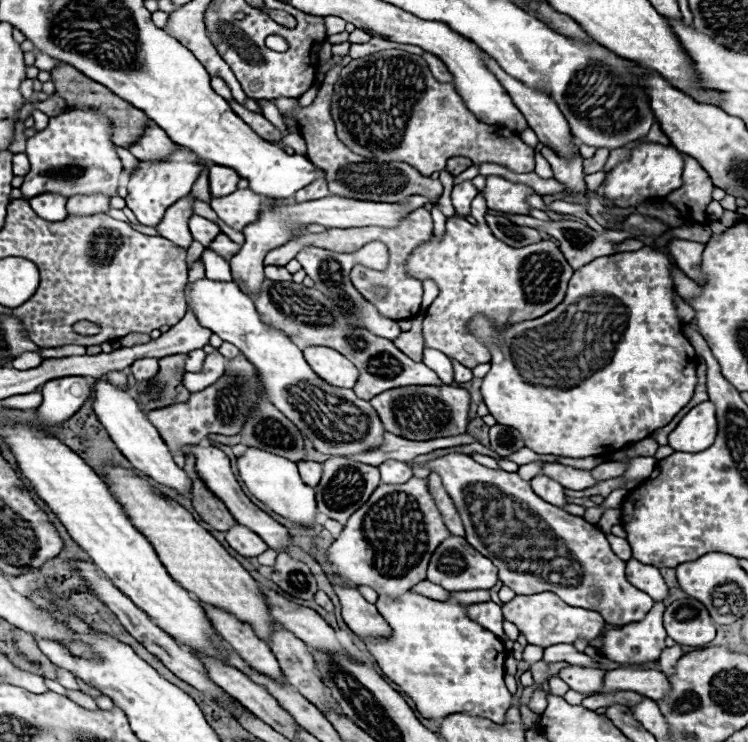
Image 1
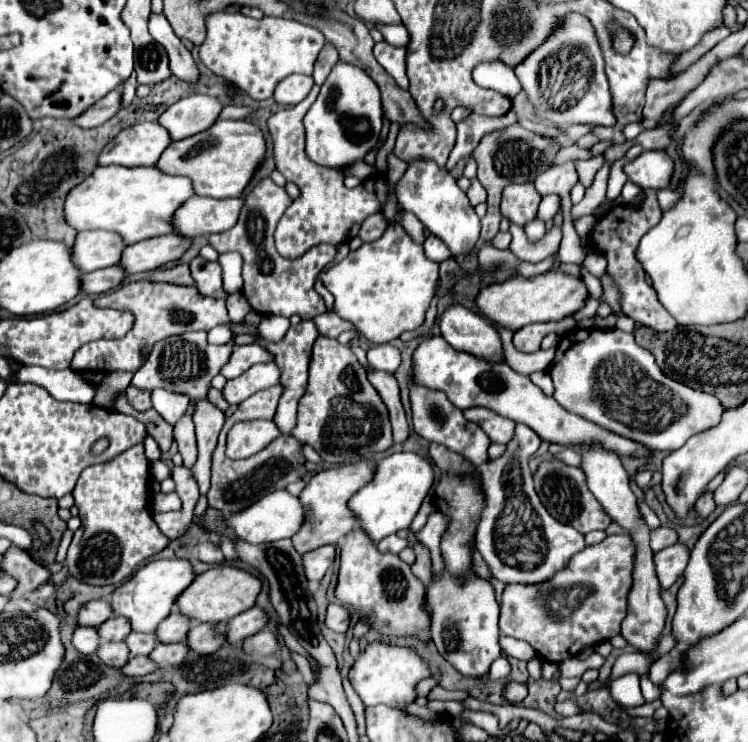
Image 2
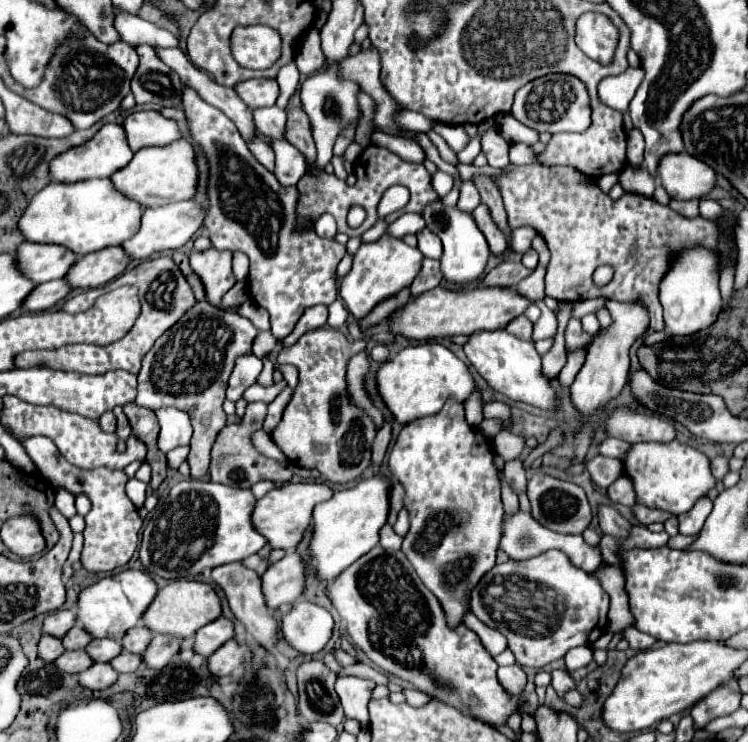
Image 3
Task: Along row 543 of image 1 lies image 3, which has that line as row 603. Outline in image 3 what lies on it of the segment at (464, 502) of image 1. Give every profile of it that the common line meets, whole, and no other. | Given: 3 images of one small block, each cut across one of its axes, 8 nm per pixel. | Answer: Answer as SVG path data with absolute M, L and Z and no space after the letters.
M548 550L528 560L506 560L496 564L492 570L488 570L488 574L484 574L480 586L472 590L470 606L486 626L500 630L500 634L506 636L508 650L512 650L516 656L516 664L528 668L544 668L546 664L560 660L574 646L594 644L608 626L608 594L584 570L572 566L568 556L560 550Z

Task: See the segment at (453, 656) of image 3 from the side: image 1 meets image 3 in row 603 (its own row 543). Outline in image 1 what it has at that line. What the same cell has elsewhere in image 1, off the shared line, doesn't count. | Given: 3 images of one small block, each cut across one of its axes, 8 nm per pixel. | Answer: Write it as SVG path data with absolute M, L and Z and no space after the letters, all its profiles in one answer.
M410 478L408 482L400 486L388 486L380 484L370 500L348 518L348 524L344 526L342 534L332 542L332 546L326 550L326 560L332 568L332 572L346 584L352 586L370 586L378 594L388 594L388 596L402 596L406 594L412 586L418 582L426 580L426 568L430 562L432 552L436 546L448 538L450 530L444 526L442 516L436 508L436 502L432 500L428 492L428 480L420 478Z

